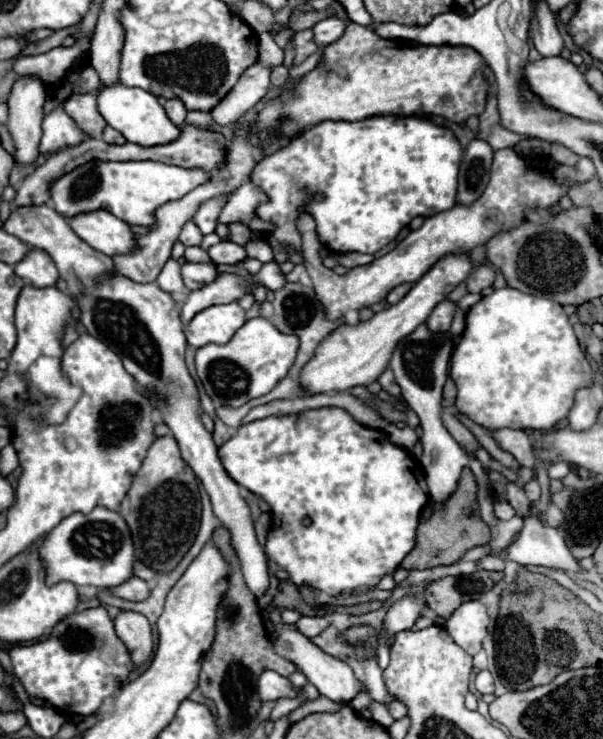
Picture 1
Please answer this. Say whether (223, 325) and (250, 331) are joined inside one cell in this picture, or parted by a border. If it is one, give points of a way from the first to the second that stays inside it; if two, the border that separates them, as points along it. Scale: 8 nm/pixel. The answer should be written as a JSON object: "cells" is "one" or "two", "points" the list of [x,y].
{"cells":"two","points":[[194,350],[210,343],[226,344],[248,319]]}

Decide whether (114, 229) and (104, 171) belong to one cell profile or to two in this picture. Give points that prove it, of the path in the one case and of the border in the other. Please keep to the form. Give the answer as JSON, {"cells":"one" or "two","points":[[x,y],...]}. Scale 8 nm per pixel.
{"cells":"two","points":[[66,217],[103,209],[130,225]]}

